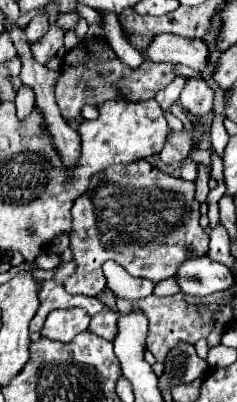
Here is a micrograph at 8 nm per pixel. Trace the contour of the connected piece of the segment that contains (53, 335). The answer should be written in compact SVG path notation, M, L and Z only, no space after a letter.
M55 309L49 313L41 335L53 341L69 343L75 335L89 327L89 313L85 309Z

